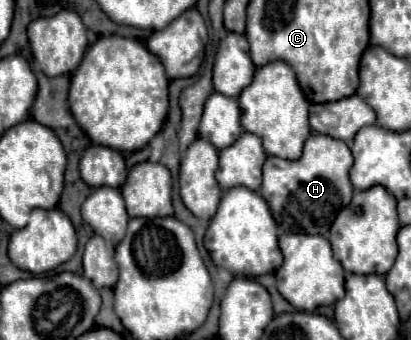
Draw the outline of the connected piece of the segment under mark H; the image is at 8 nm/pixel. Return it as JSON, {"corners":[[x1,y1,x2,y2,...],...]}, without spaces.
{"corners":[[313,133,305,141,303,155,297,161,267,157,259,193,269,203,281,233,327,235,337,213,349,205,353,197,353,185,349,181,351,165,353,155,347,143,319,133]]}

